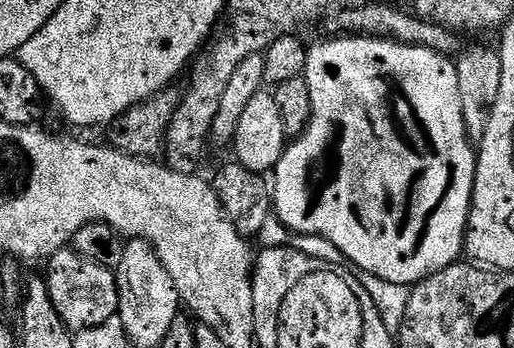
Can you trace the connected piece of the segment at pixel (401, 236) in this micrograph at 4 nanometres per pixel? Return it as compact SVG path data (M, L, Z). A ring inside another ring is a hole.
M337 36L331 42L318 42L308 50L308 92L310 93L310 123L303 134L297 135L287 145L282 159L272 171L272 210L284 225L290 230L299 230L302 234L319 234L327 238L344 257L355 262L362 270L391 282L394 286L413 287L432 276L437 270L453 266L464 254L466 232L470 221L470 202L474 198L474 167L476 165L476 150L466 136L466 128L461 124L453 126L442 118L434 118L438 114L438 102L430 98L438 90L434 82L406 82L414 69L426 70L430 62L439 61L436 50L425 48L414 49L405 42L391 42L384 38L373 36ZM426 110L430 118L418 118ZM374 114L398 114L398 118L377 118Z

